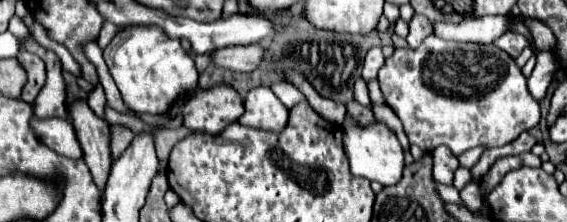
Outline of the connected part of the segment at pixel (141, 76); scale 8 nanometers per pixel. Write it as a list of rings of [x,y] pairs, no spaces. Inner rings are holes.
[[[126,27],[104,49],[110,75],[114,77],[124,103],[136,113],[162,115],[176,99],[198,89],[198,71],[180,41],[172,41],[160,27]]]

